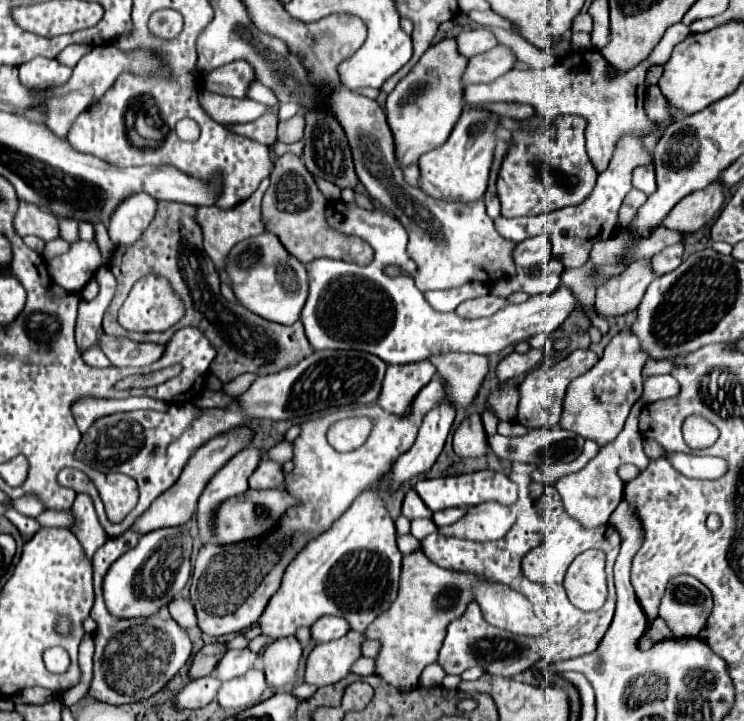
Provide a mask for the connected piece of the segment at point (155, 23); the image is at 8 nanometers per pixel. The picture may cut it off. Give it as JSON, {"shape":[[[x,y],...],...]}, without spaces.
{"shape":[[[160,10],[160,12],[152,14],[148,28],[154,32],[154,36],[160,36],[164,40],[172,40],[172,38],[176,38],[176,34],[180,34],[182,24],[184,22],[180,18],[180,12]]]}

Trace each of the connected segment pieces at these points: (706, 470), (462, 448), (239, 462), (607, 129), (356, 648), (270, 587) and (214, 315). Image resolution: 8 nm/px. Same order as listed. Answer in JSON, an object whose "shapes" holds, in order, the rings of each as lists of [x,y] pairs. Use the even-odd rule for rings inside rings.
{"shapes":[[[[671,453],[668,458],[674,468],[690,478],[722,478],[728,472],[728,462],[718,456],[692,456],[685,453]]],[[[470,414],[454,432],[454,452],[462,458],[484,456],[488,448],[480,414]]],[[[244,448],[210,478],[210,482],[206,484],[198,500],[198,526],[200,526],[200,538],[204,544],[214,542],[212,516],[216,506],[226,498],[232,498],[248,490],[248,478],[256,470],[260,460],[262,460],[260,448]]],[[[674,24],[668,28],[660,44],[652,50],[652,54],[640,62],[634,70],[626,72],[624,76],[608,78],[608,64],[600,56],[596,48],[588,52],[576,52],[568,54],[558,60],[554,68],[546,70],[532,70],[532,68],[512,68],[508,74],[496,78],[488,84],[470,84],[464,88],[464,100],[468,104],[488,104],[488,102],[522,102],[532,104],[538,114],[542,114],[546,120],[552,120],[560,114],[578,114],[582,118],[588,118],[586,126],[586,150],[596,166],[596,172],[604,172],[608,168],[608,162],[612,158],[614,146],[618,138],[624,132],[646,132],[652,128],[652,122],[648,120],[644,112],[644,94],[646,94],[646,72],[660,64],[664,66],[674,50],[676,44],[686,40],[690,36],[688,26]]],[[[348,632],[344,638],[316,644],[306,658],[304,682],[322,688],[346,678],[346,674],[350,674],[352,662],[356,662],[362,656],[360,654],[362,642],[364,642],[362,634]]],[[[436,374],[432,382],[426,384],[420,394],[416,394],[416,402],[412,402],[412,410],[408,412],[408,416],[404,414],[404,418],[396,418],[396,414],[380,410],[378,404],[370,404],[356,410],[334,412],[316,420],[302,422],[300,434],[292,442],[294,470],[284,478],[284,488],[296,498],[296,506],[290,506],[288,514],[278,520],[276,528],[260,540],[248,538],[248,542],[236,542],[236,546],[212,544],[198,550],[190,582],[190,602],[196,608],[198,626],[202,628],[202,632],[208,636],[232,634],[234,620],[248,620],[248,604],[268,602],[280,588],[282,574],[286,566],[296,558],[296,554],[312,538],[326,532],[332,522],[336,522],[350,508],[352,500],[362,490],[366,490],[376,478],[388,472],[392,462],[396,462],[400,454],[410,450],[424,414],[432,410],[440,402],[440,398],[442,386]],[[348,416],[370,416],[374,420],[374,428],[364,446],[352,452],[336,452],[328,444],[326,432],[336,422],[336,418]]],[[[160,202],[154,224],[150,224],[144,230],[140,240],[130,246],[116,248],[110,270],[116,276],[118,286],[116,286],[114,298],[104,314],[104,322],[102,322],[104,332],[110,336],[126,336],[132,340],[166,344],[176,330],[180,330],[184,326],[194,326],[194,328],[202,330],[202,334],[206,334],[206,338],[216,348],[216,358],[214,358],[214,364],[210,366],[210,372],[216,378],[220,378],[224,384],[244,372],[252,372],[256,376],[274,374],[276,370],[296,366],[296,362],[300,362],[304,356],[314,354],[314,348],[310,346],[310,342],[304,334],[302,322],[294,322],[292,326],[268,322],[268,320],[256,316],[254,312],[246,310],[244,306],[222,298],[220,278],[214,270],[212,260],[202,252],[202,232],[200,232],[200,226],[194,222],[194,214],[196,214],[196,208],[192,208],[188,204]],[[148,272],[164,274],[172,282],[172,288],[184,300],[186,316],[166,332],[140,334],[140,332],[122,330],[122,326],[118,324],[118,310],[124,304],[128,292],[132,290],[136,278],[140,278]]]]}

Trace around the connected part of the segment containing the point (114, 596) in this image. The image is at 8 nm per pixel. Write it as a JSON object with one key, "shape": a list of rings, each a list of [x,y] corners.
{"shape":[[[184,526],[142,534],[138,544],[120,556],[104,578],[104,598],[110,614],[118,618],[156,614],[158,608],[168,604],[186,586],[190,578],[190,554],[192,536]]]}

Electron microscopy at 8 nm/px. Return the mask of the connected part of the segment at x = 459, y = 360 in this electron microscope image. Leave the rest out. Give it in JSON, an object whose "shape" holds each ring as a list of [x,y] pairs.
{"shape":[[[438,354],[430,362],[448,380],[450,398],[456,408],[468,406],[476,398],[480,382],[488,372],[488,358],[478,354]]]}

